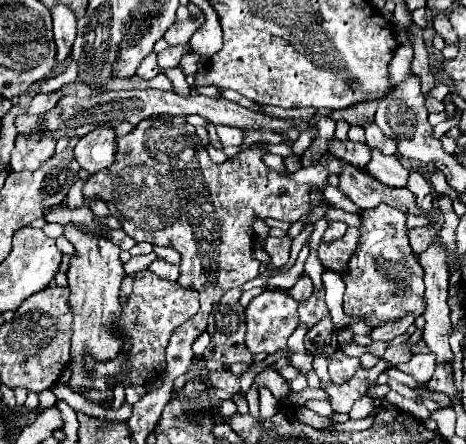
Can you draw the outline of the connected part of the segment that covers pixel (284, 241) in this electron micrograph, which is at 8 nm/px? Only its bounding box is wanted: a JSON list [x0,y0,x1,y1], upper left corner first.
[263,235,291,267]

